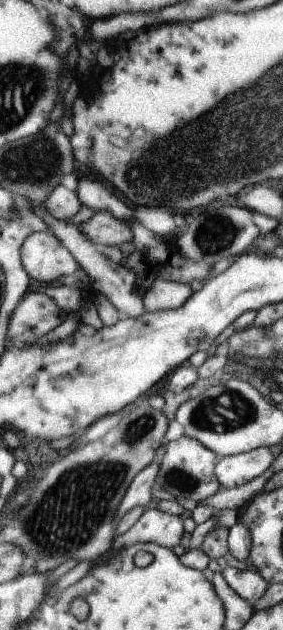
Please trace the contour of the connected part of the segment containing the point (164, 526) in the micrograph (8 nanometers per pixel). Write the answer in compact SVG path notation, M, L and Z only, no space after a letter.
M147 507L141 518L126 533L117 536L112 544L115 550L133 546L138 542L152 542L166 549L180 543L184 521L178 516L161 512L157 507Z

